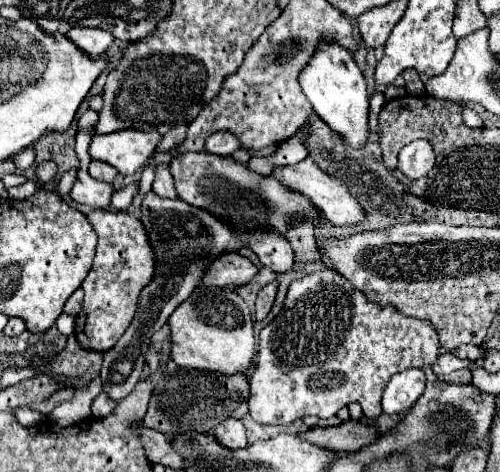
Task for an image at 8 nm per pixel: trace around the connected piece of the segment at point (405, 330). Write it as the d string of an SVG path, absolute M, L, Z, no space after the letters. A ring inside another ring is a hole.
M319 270L289 286L283 310L259 334L257 370L249 380L249 414L259 424L291 424L303 416L331 418L339 408L357 402L365 418L381 416L381 394L389 376L407 370L433 366L439 356L439 338L435 328L417 318L403 316L395 308L379 308L365 294L355 290L335 270Z

